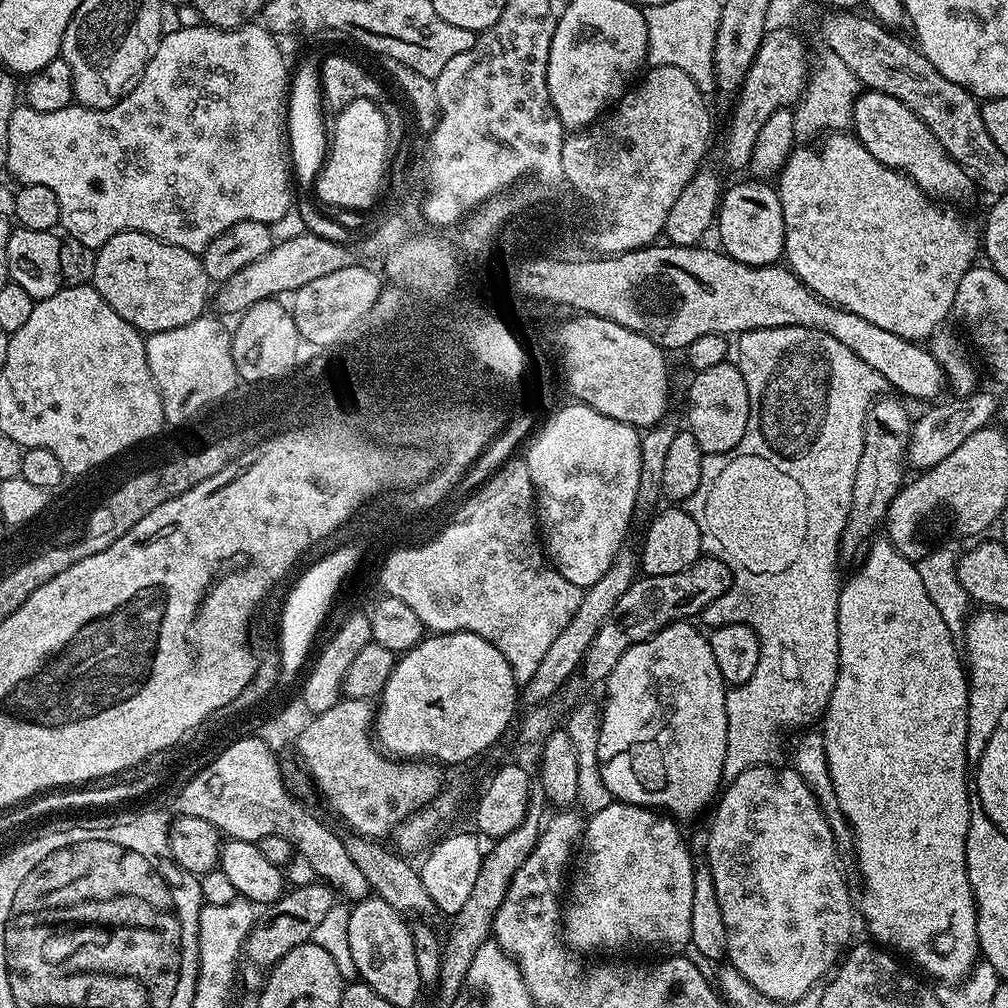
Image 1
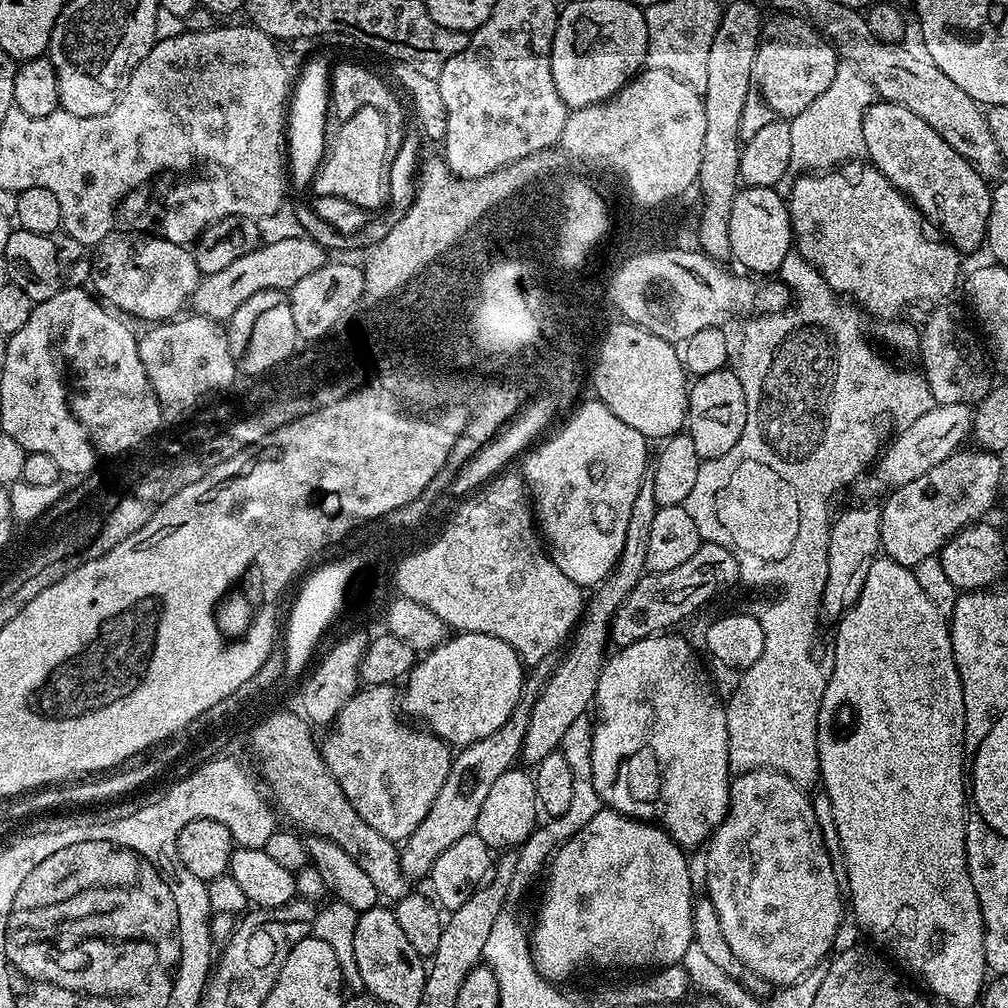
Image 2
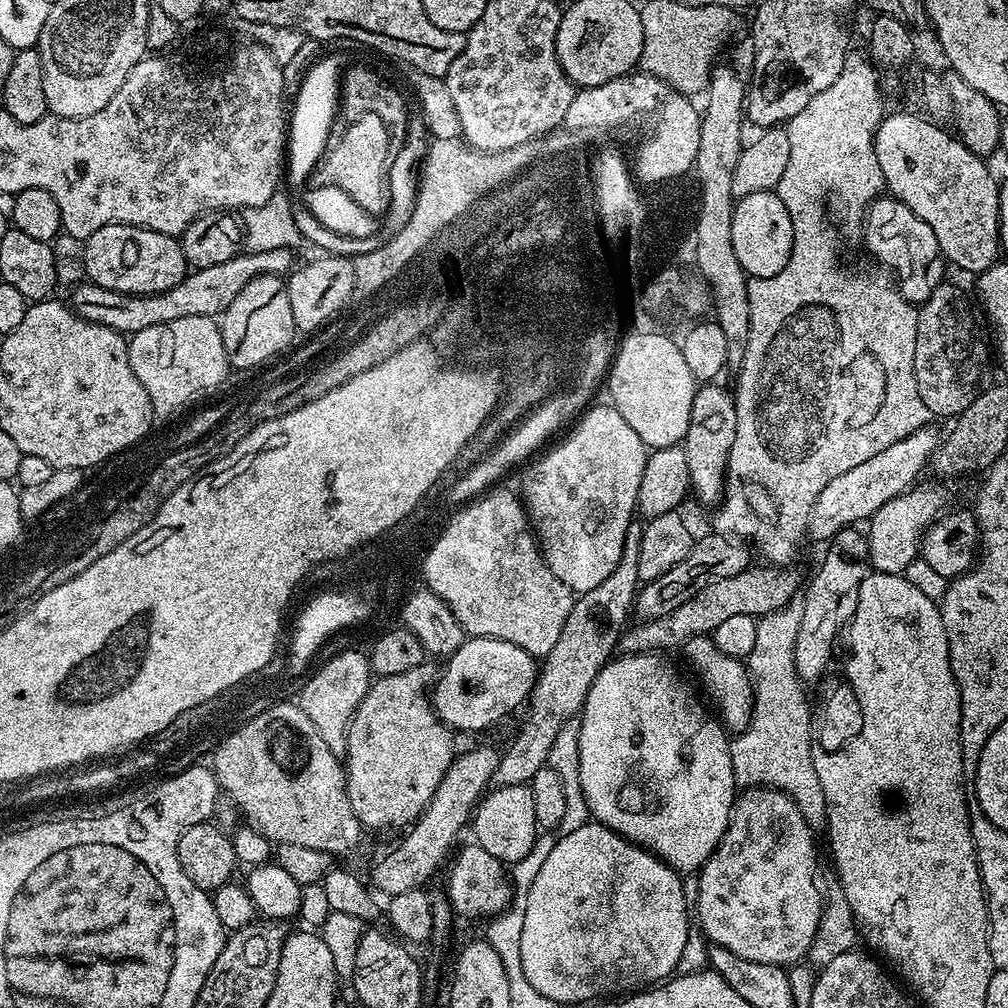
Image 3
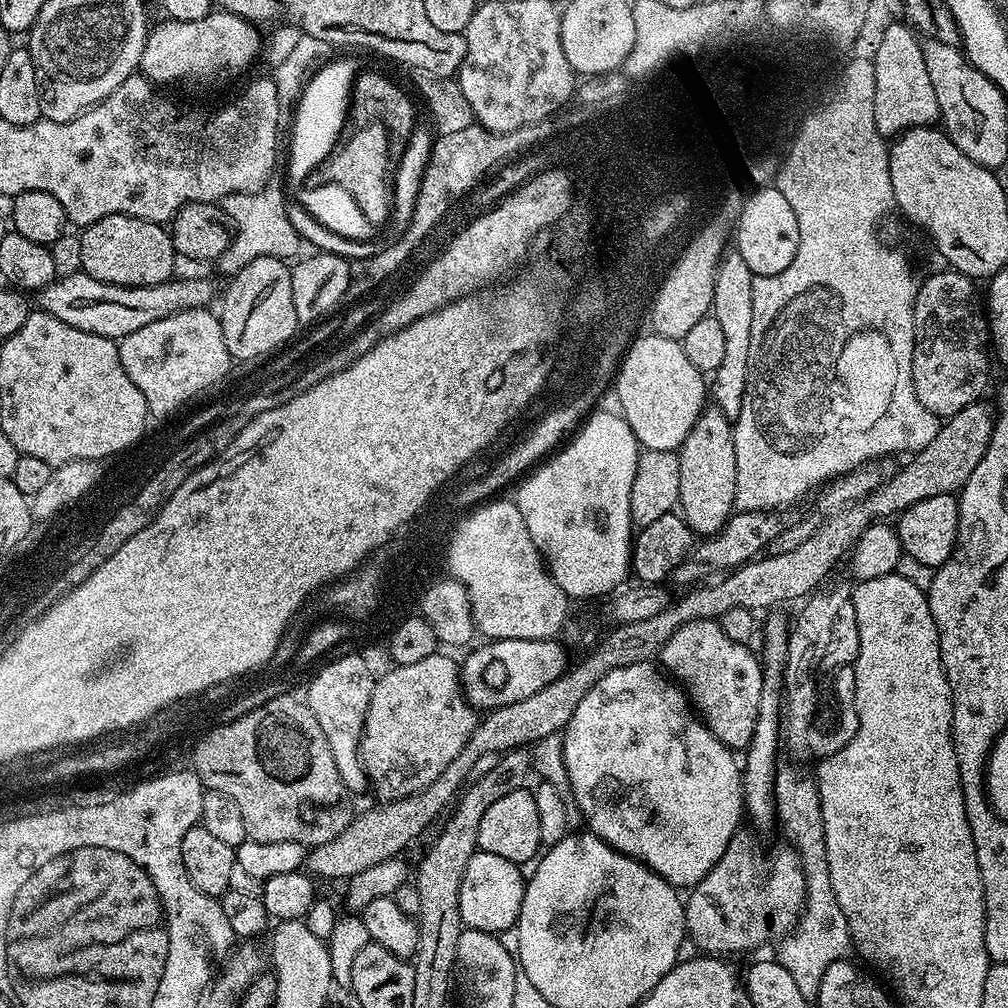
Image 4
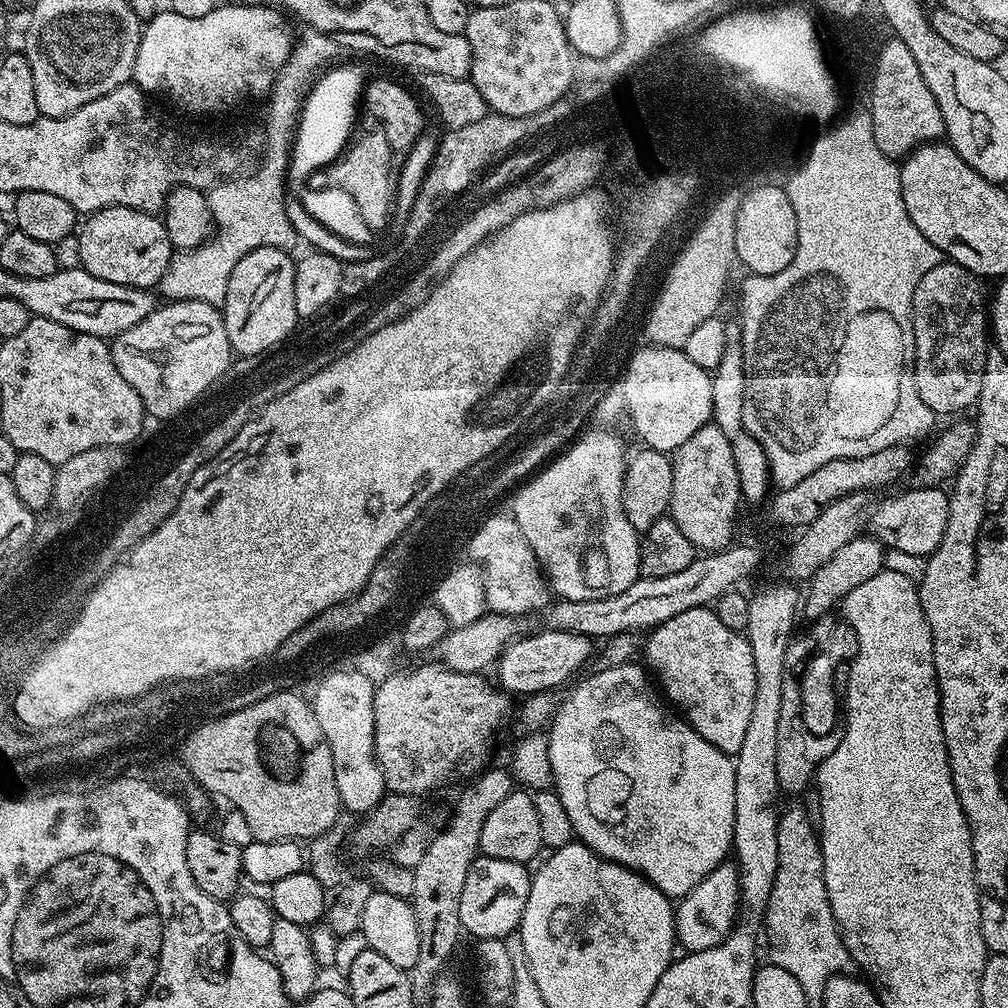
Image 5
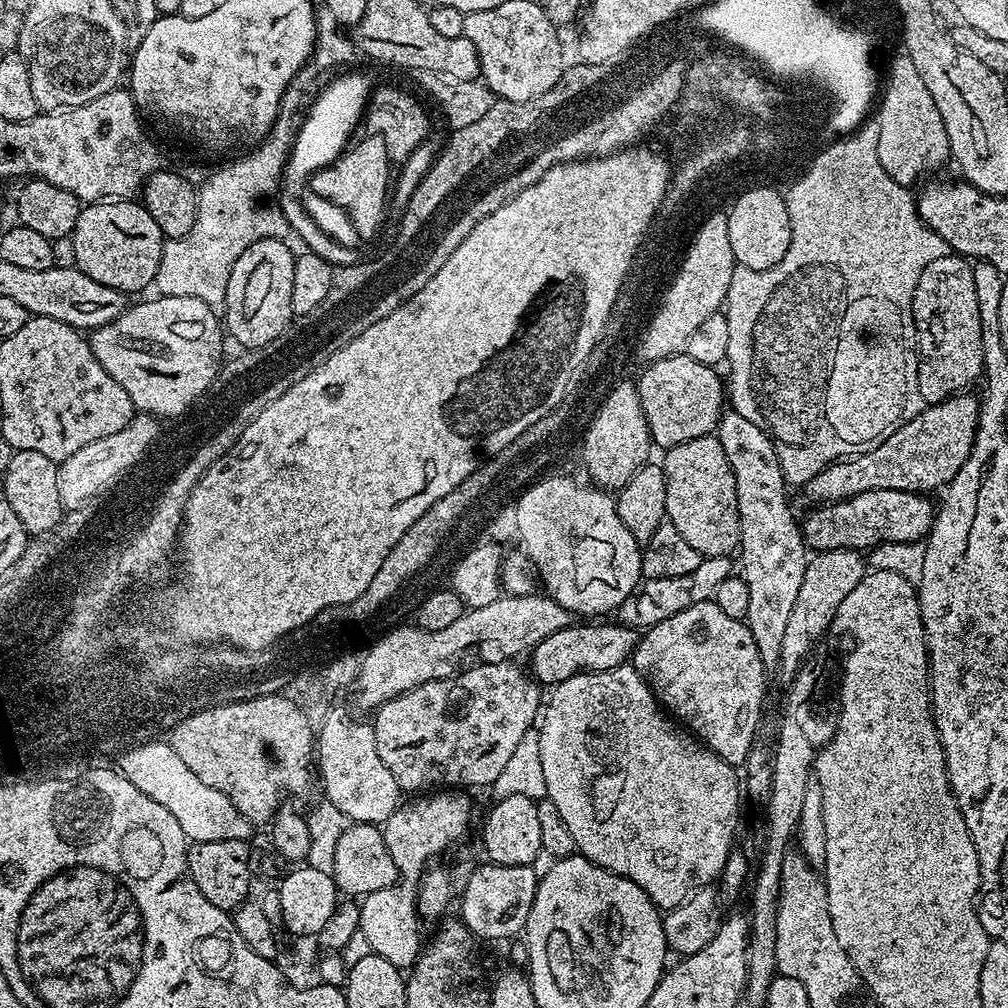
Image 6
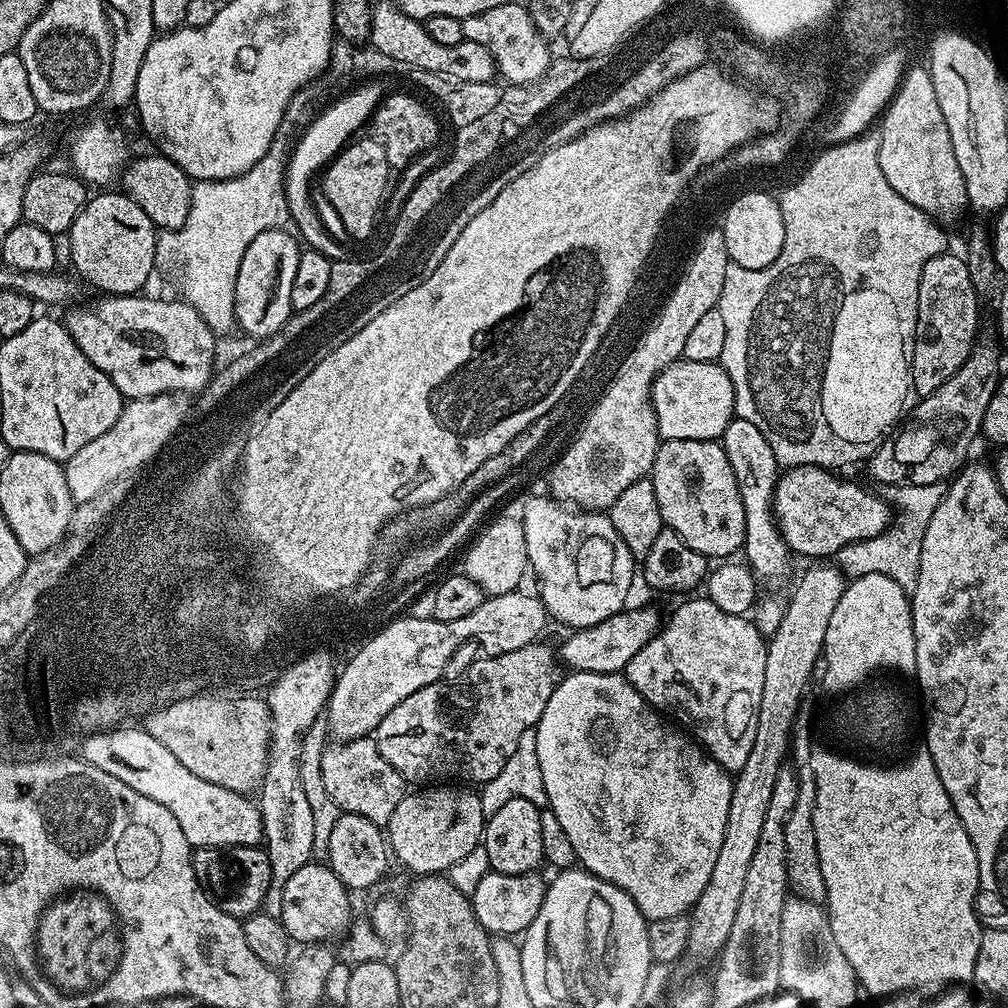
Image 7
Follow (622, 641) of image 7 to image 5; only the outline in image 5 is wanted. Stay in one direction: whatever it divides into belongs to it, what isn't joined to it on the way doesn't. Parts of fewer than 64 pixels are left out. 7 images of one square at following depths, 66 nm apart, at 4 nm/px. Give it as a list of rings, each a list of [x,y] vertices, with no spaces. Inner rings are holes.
[[[545,631],[536,632],[533,636],[521,635],[501,653],[494,671],[497,676],[495,679],[503,691],[509,694],[520,692],[521,697],[532,696],[535,692],[551,693],[552,688],[566,683],[588,659],[588,663],[593,659],[594,640],[590,636],[567,631]]]

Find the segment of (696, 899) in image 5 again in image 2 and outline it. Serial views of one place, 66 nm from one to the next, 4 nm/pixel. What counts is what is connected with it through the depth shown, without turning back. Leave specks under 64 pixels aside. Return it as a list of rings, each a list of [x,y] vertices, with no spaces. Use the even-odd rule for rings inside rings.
[[[755,768],[753,772],[736,776],[731,781],[728,790],[728,813],[725,814],[723,822],[718,825],[706,844],[706,849],[708,848],[708,861],[704,864],[705,870],[708,871],[706,897],[714,904],[715,910],[718,912],[723,937],[726,938],[728,947],[745,968],[750,969],[772,986],[796,984],[804,979],[806,973],[817,963],[823,961],[829,955],[836,931],[839,930],[842,923],[840,915],[846,912],[845,905],[844,908],[840,905],[842,884],[841,881],[840,884],[836,881],[836,872],[832,869],[832,856],[828,853],[827,846],[824,845],[824,832],[820,829],[820,820],[816,817],[811,802],[808,801],[808,795],[809,793],[793,782],[790,777],[781,772],[775,772],[773,768]]]

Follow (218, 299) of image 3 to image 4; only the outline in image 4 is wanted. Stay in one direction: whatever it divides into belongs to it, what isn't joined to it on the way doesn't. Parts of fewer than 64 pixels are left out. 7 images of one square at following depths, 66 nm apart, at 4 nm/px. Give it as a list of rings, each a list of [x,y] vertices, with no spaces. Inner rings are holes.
[[[81,270],[59,277],[40,289],[38,308],[46,314],[54,314],[54,318],[62,318],[66,326],[74,326],[78,330],[86,330],[90,334],[98,334],[119,342],[126,334],[134,334],[134,330],[142,330],[142,326],[150,326],[150,322],[170,318],[170,314],[208,308],[215,296],[217,299],[218,288],[216,292],[215,286],[200,276],[188,276],[185,280],[173,278],[165,284],[131,288],[102,282],[98,278],[87,276]]]

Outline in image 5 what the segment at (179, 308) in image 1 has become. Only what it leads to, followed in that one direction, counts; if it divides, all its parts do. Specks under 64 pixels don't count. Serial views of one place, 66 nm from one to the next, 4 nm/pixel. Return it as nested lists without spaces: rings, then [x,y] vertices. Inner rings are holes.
[[[119,204],[113,208],[103,208],[91,213],[88,220],[79,225],[80,267],[85,268],[94,278],[102,278],[106,282],[118,282],[118,286],[131,288],[155,289],[159,285],[162,274],[166,274],[168,263],[172,261],[174,249],[163,219],[151,212],[139,212]]]

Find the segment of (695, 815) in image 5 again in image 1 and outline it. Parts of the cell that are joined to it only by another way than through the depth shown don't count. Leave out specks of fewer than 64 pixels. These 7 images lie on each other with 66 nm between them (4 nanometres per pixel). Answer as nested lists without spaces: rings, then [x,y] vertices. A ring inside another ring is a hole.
[[[677,622],[667,624],[662,631],[654,634],[646,642],[638,642],[618,658],[614,670],[606,681],[608,697],[602,700],[602,715],[600,718],[600,733],[598,734],[598,762],[602,782],[606,782],[606,790],[619,803],[637,804],[640,808],[663,810],[673,817],[692,816],[700,812],[708,803],[711,805],[717,799],[724,780],[724,763],[726,762],[726,685],[718,670],[718,662],[714,662],[712,648],[708,645],[708,636],[700,633],[692,622]]]

